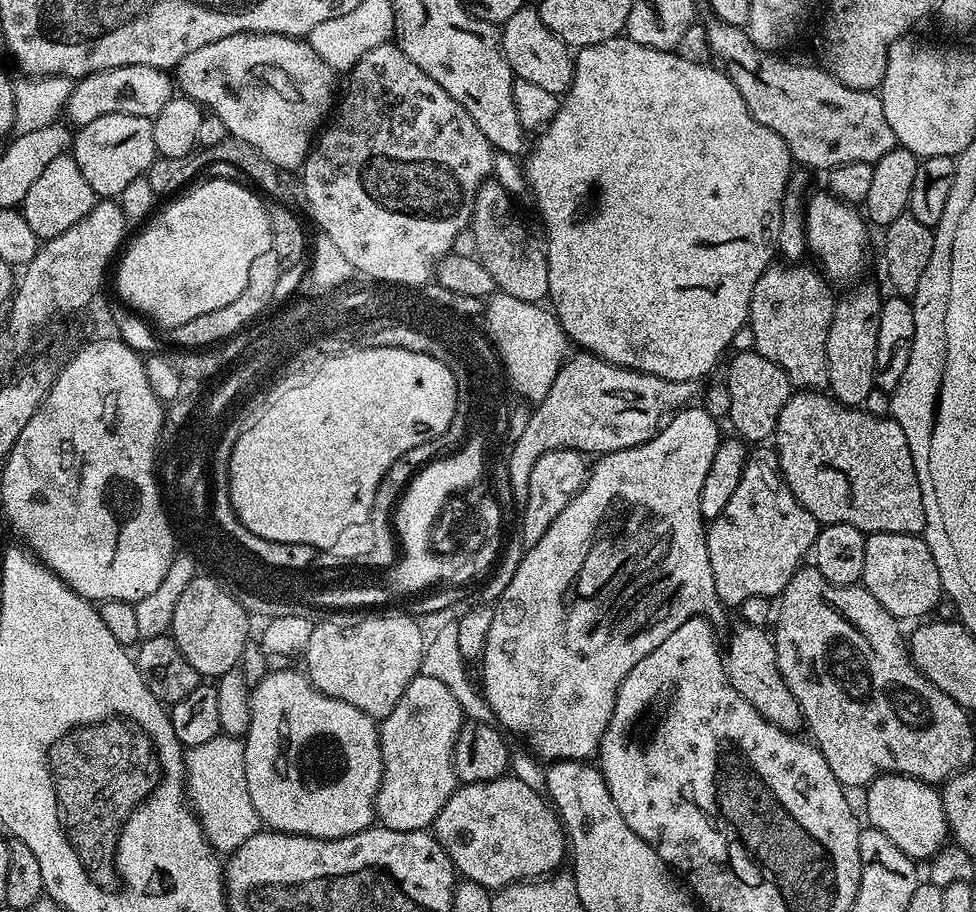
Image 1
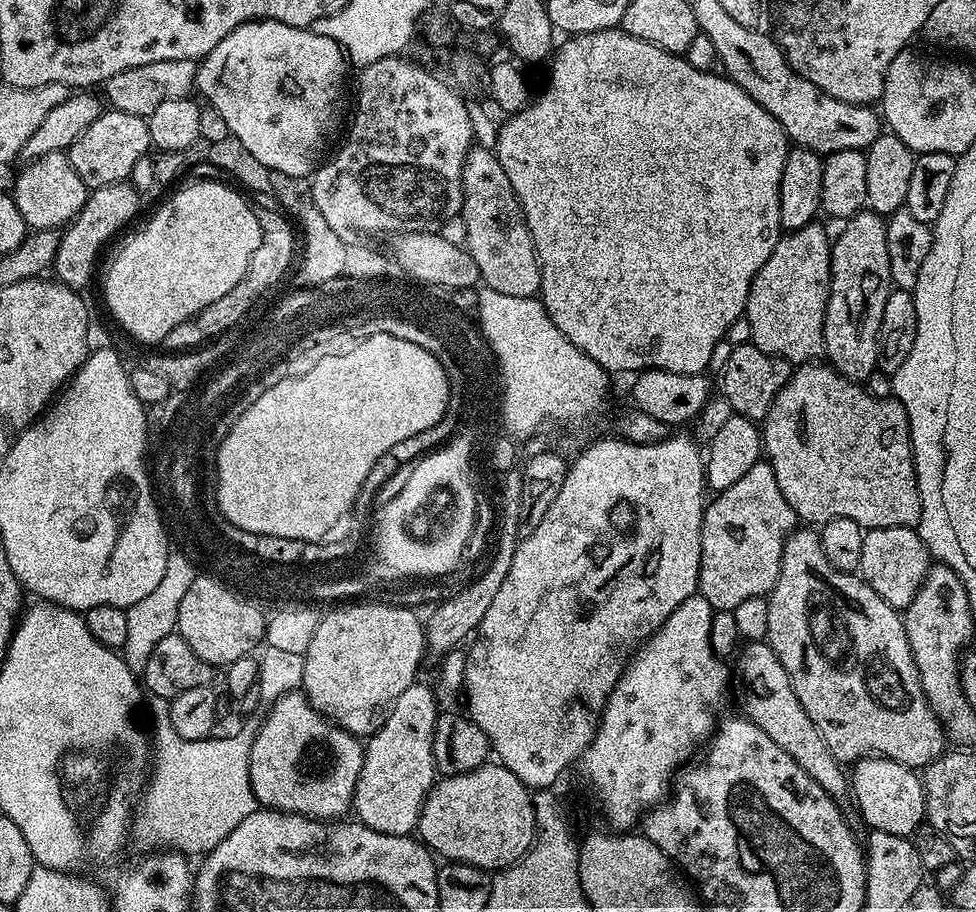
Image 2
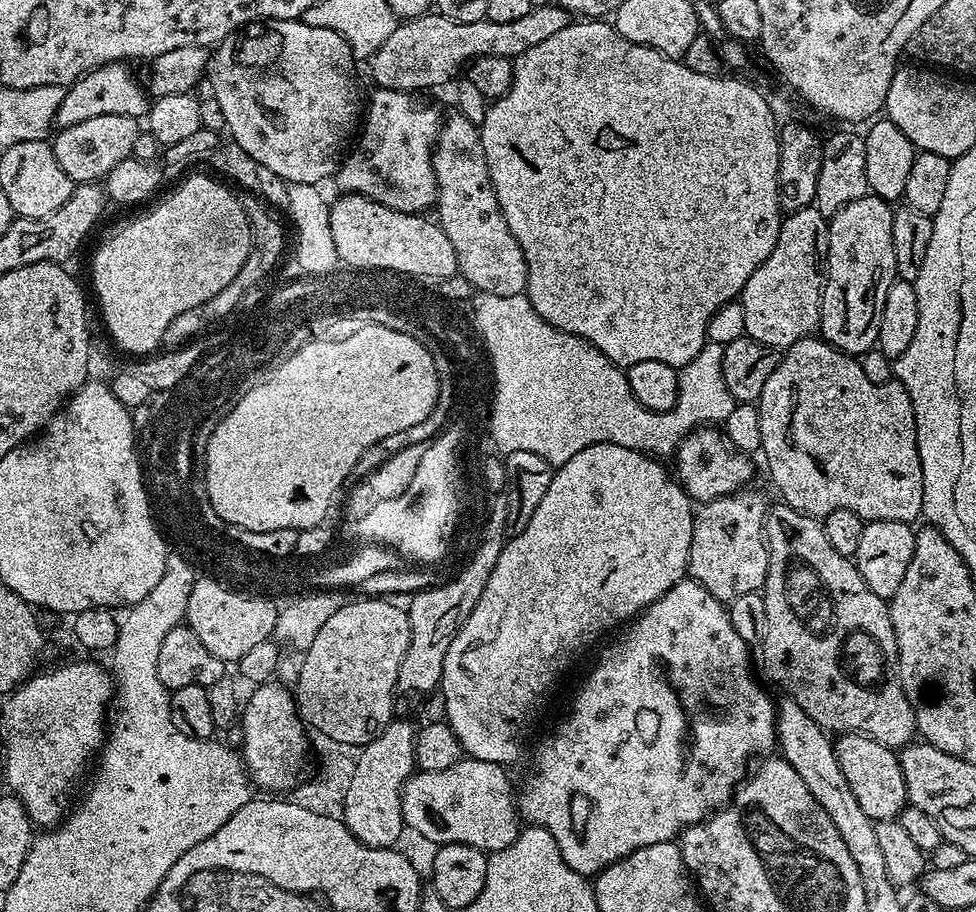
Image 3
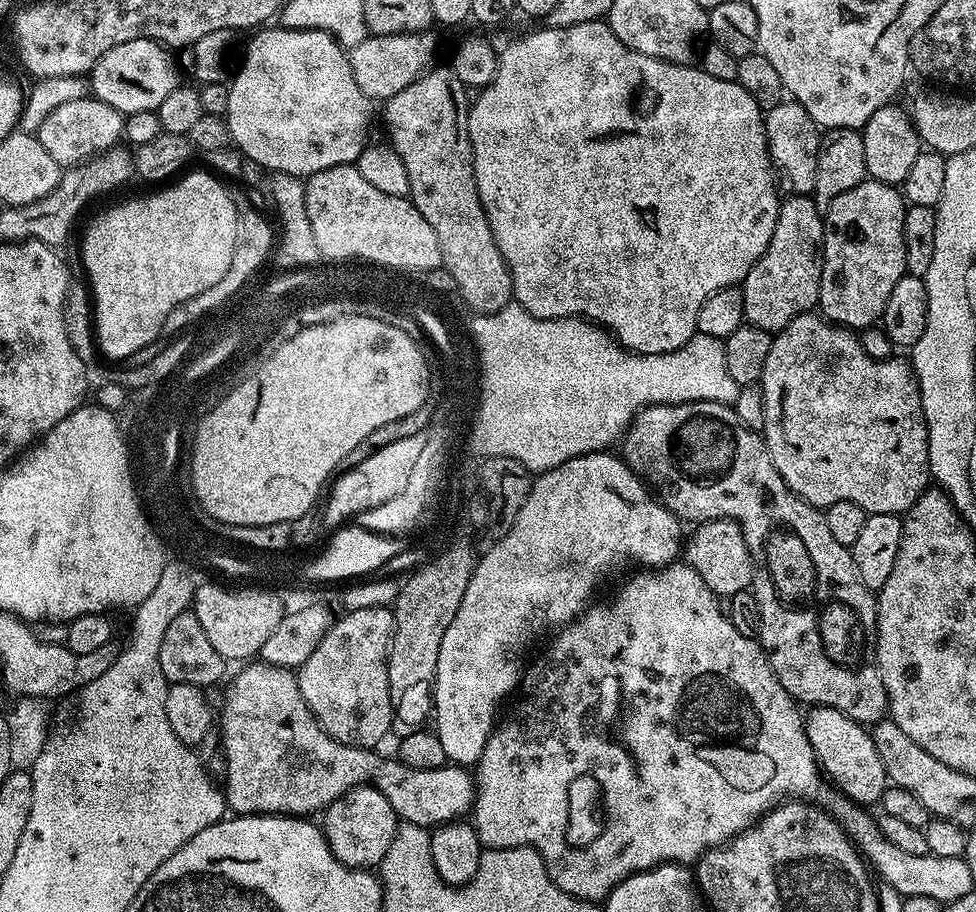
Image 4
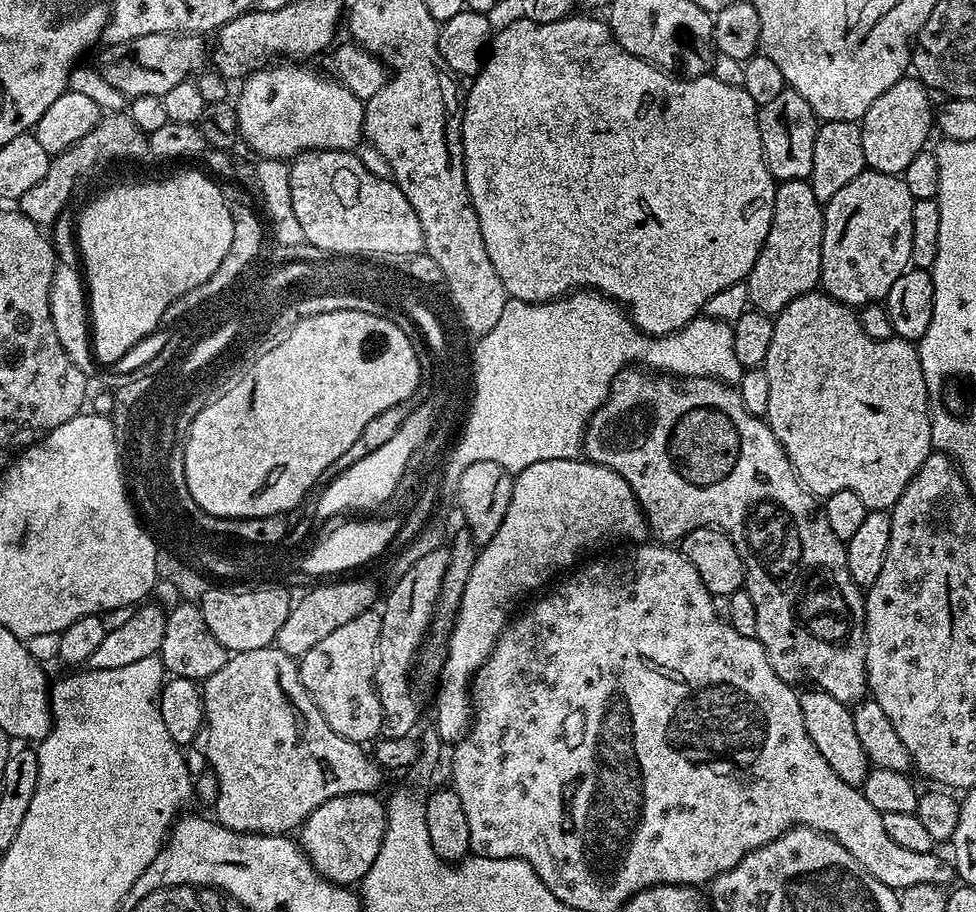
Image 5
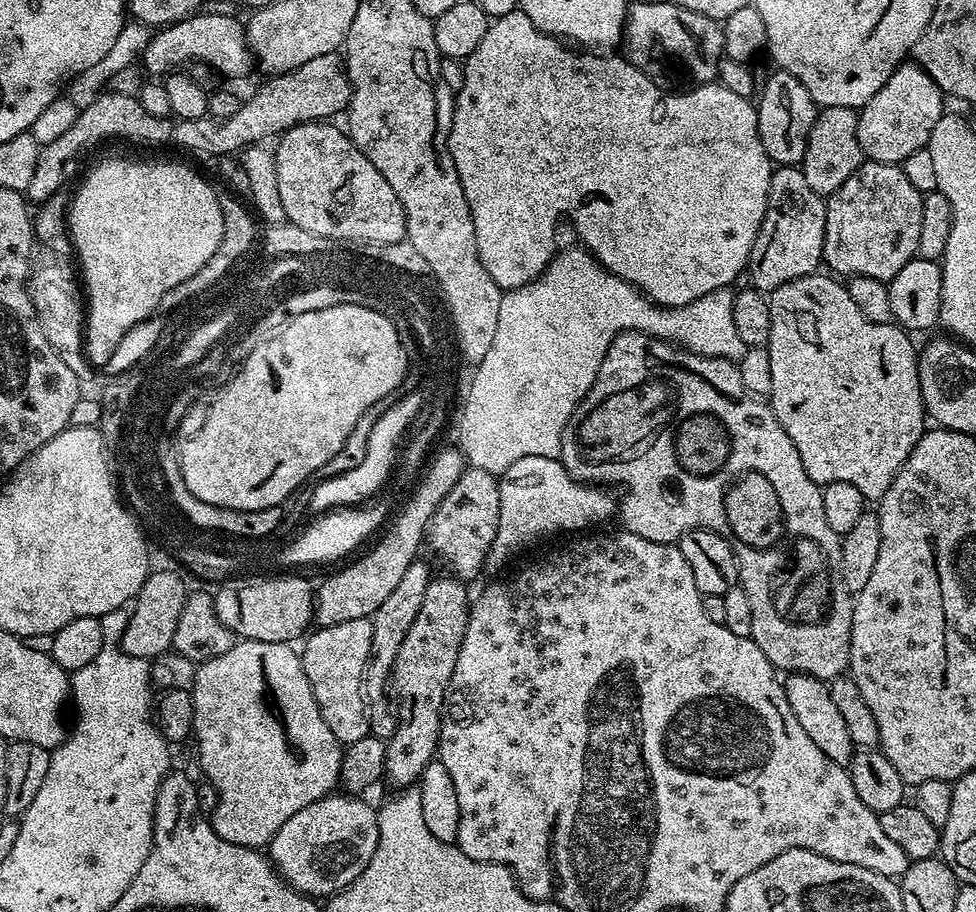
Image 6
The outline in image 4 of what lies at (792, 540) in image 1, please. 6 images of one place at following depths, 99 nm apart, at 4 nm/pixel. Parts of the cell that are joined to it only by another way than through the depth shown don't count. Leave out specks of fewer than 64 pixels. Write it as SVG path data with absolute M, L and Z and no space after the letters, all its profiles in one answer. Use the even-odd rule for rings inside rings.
M705 520L693 528L696 529L689 540L687 537L682 556L698 574L698 578L702 578L713 594L721 598L731 598L739 592L749 591L754 565L740 525L733 520Z

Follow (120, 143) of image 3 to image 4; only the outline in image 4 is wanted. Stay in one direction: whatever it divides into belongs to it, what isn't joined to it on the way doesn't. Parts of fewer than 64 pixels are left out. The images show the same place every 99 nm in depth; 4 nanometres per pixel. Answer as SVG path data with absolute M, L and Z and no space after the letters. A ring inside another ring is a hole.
M83 98L63 102L62 106L48 114L34 134L50 153L50 158L54 158L61 169L67 170L73 164L82 164L117 147L125 139L125 121L124 113L114 110L114 106L106 106L106 102L95 98Z

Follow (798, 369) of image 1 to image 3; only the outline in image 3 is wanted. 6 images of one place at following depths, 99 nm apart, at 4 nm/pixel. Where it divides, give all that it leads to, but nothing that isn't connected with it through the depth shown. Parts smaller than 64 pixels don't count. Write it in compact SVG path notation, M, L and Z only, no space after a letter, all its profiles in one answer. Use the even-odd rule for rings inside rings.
M814 206L797 212L787 213L780 221L778 238L774 242L774 250L750 274L746 286L738 297L740 312L744 315L743 335L752 340L762 342L777 350L787 350L802 338L813 335L820 326L820 303L824 293L824 278L828 263L828 220Z

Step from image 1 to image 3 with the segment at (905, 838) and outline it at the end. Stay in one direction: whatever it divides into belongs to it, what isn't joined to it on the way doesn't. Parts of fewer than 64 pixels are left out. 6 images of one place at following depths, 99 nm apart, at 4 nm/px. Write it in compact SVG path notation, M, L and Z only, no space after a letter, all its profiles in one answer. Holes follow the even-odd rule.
M860 732L837 735L834 747L838 766L842 766L842 774L846 774L846 782L850 782L850 790L854 793L854 798L858 798L858 806L866 810L871 820L897 819L901 810L908 804L906 782L902 778L899 755L882 742Z

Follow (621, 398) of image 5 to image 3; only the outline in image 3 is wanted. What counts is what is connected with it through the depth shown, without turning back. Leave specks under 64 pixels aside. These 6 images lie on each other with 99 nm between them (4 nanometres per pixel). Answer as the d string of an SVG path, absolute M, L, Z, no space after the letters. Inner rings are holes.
M701 426L689 432L676 447L674 472L693 501L716 500L720 496L741 491L747 485L744 483L752 476L752 459L749 453L734 450L719 427ZM780 502L769 507L768 515L764 517L764 541L768 543L768 569L766 570L766 582L762 589L764 601L766 602L766 638L762 645L764 651L764 664L768 667L768 676L784 691L787 699L798 702L818 726L832 734L843 734L845 732L860 732L864 736L874 738L885 744L887 748L899 750L906 744L913 743L917 735L916 730L916 709L913 708L910 698L900 685L900 679L896 673L896 639L894 638L894 626L888 613L889 601L883 600L862 578L855 563L849 557L838 554L830 546L830 538L826 538L826 530L823 523L815 516L804 516L798 510L789 508L787 504Z

